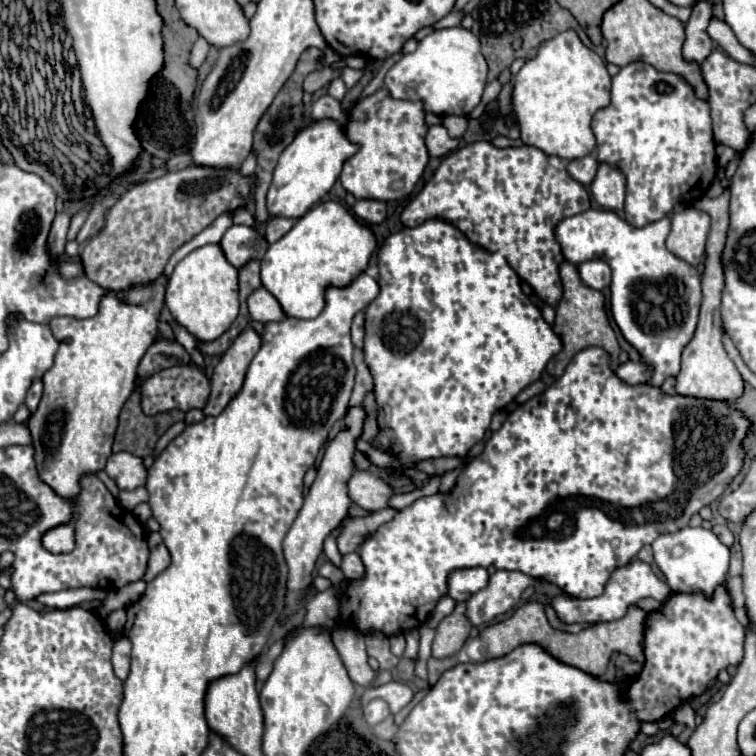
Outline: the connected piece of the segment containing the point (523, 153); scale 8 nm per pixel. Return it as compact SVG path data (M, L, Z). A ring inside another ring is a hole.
M474 142L454 150L442 160L430 182L404 208L404 226L418 226L426 220L446 220L462 230L476 246L502 252L534 292L550 306L562 298L558 266L564 260L554 238L556 222L590 208L586 188L570 178L558 156L544 154L534 146L496 148L490 142Z

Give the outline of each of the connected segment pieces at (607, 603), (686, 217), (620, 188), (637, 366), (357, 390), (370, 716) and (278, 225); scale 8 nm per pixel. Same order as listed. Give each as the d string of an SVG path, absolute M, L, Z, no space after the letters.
M634 558L630 560L628 564L624 566L618 566L610 578L608 578L608 584L602 592L602 596L596 596L596 598L574 598L570 594L560 594L556 598L552 598L552 608L556 610L558 618L564 622L564 624L574 624L574 622L610 622L610 620L618 620L626 614L626 610L636 604L638 600L642 598L656 598L656 600L664 600L670 592L670 586L666 582L662 582L650 568L650 564Z
M688 208L670 216L672 230L668 234L668 250L684 262L696 266L704 254L710 230L710 216L702 210Z
M598 166L598 172L590 184L592 198L606 210L622 212L624 208L624 178L612 170L612 166Z
M626 362L616 370L616 376L626 382L626 384L644 384L648 382L648 378L652 376L652 370L648 370L648 366L644 366L642 362Z
M356 360L354 364L356 364L358 372L356 372L356 384L354 384L354 392L350 398L350 406L358 406L364 400L366 392L372 390L372 376L370 376L366 364L362 360Z
M376 698L376 700L372 700L370 704L364 706L364 718L366 718L366 722L368 722L370 726L380 724L380 722L386 720L388 716L390 716L390 708L388 708L388 704L386 704L384 700L380 700L380 698Z
M272 218L266 222L266 232L264 232L264 238L272 244L276 240L280 240L292 226L294 226L296 220L292 218Z

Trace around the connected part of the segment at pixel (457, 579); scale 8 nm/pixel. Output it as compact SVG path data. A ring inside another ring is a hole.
M464 568L456 570L448 578L448 596L452 596L456 602L468 600L478 590L486 588L488 584L488 570L486 568Z

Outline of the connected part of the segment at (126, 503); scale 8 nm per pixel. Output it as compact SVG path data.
M136 488L136 490L132 490L132 492L122 490L122 492L118 494L118 502L120 502L120 506L124 506L126 510L134 510L134 506L138 506L140 502L146 502L146 500L148 500L148 492L146 492L144 488Z

